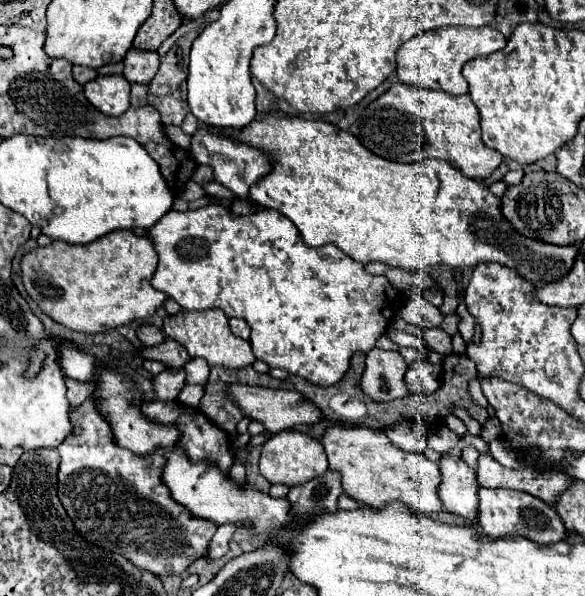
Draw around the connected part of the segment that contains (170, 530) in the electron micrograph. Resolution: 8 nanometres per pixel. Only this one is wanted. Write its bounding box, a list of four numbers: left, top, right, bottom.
[58,399,216,575]

